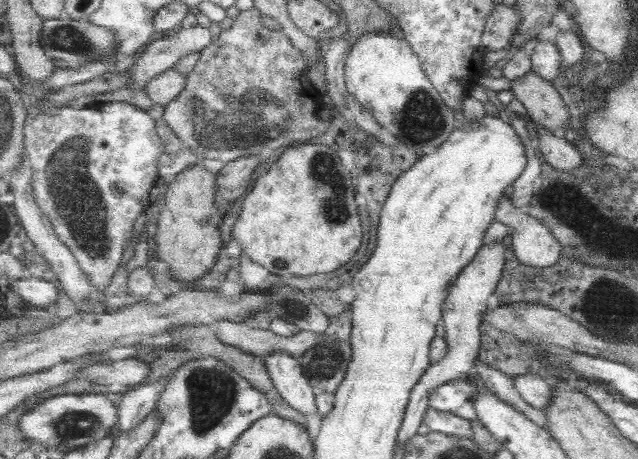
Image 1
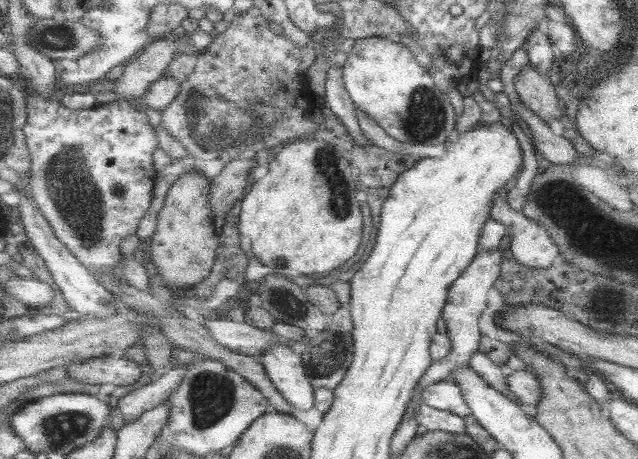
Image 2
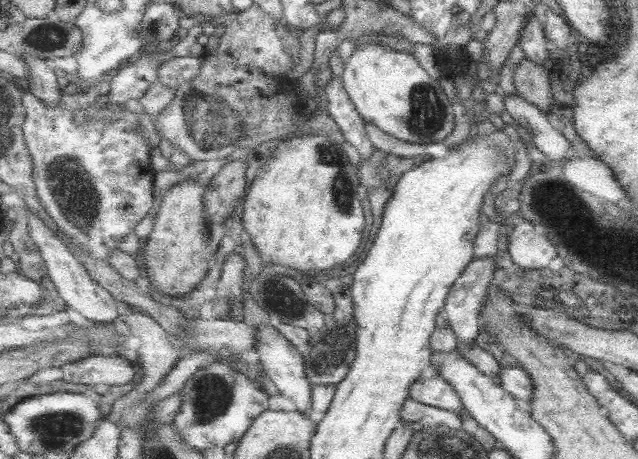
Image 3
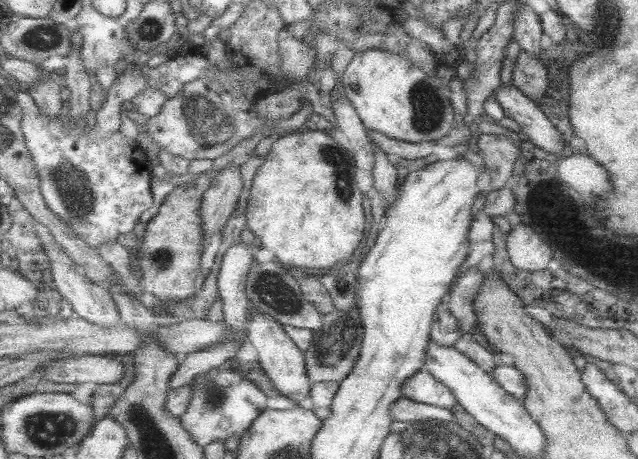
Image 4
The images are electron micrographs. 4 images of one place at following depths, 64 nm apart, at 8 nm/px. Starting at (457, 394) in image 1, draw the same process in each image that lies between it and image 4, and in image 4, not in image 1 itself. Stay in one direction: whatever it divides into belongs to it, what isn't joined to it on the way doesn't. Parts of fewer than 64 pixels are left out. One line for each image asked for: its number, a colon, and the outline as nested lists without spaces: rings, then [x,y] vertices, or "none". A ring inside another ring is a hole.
2: [[[451,376],[451,378],[445,378],[437,384],[431,384],[427,388],[423,388],[421,392],[421,400],[437,410],[447,410],[447,412],[453,412],[453,414],[459,414],[463,418],[471,416],[471,406],[459,386],[459,382]]]
3: [[[427,368],[423,376],[411,386],[411,400],[451,410],[457,414],[465,410],[463,398],[457,392],[457,388],[453,388],[453,384],[445,380],[441,374],[437,374],[433,368]]]
4: [[[423,368],[419,374],[409,378],[403,386],[403,398],[411,398],[415,402],[423,402],[429,406],[443,406],[443,408],[453,408],[457,402],[455,394],[451,392],[449,386],[439,382],[437,376],[431,374],[431,370]]]

